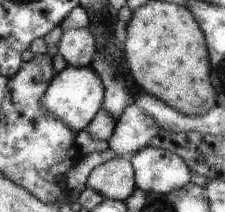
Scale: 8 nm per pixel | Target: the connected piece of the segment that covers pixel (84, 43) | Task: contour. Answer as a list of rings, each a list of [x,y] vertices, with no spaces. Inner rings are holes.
[[[89,27],[68,29],[63,32],[57,53],[69,66],[90,66],[96,55],[96,40]]]

